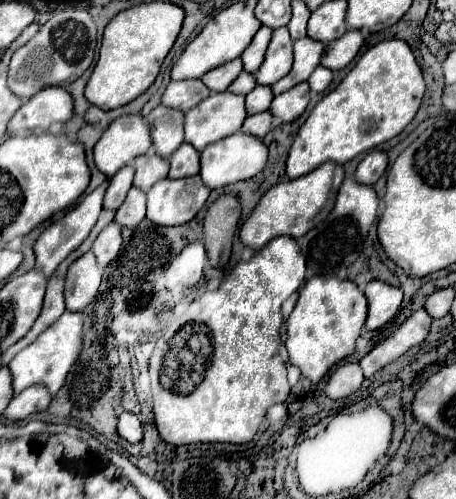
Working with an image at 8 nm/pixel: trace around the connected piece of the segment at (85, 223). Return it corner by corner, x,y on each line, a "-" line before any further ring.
105,181
103,185
99,185
93,193
89,193
75,209
71,209
69,213
65,213
63,219
59,219
59,221
55,221
53,225
49,225
49,227
37,237
35,247
33,247
33,249
35,249
35,259
37,259
39,271
41,271
47,279
53,275
53,271
59,267
59,263
61,263
73,249
77,249
77,247
83,243
83,239
91,233
91,229
93,229
93,225
97,223
97,217
99,217
99,213
101,213
101,203
103,203
105,187
107,187
107,181

